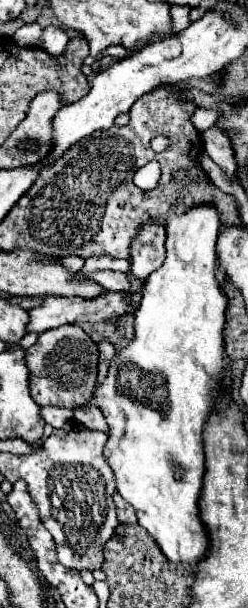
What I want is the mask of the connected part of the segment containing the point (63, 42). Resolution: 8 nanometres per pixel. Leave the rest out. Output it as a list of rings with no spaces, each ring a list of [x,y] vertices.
[[[48,26],[48,28],[44,28],[44,32],[42,32],[42,36],[40,36],[40,46],[42,46],[42,50],[46,50],[50,56],[54,56],[54,58],[58,58],[58,56],[62,56],[64,54],[64,50],[66,50],[66,46],[68,46],[68,34],[64,32],[64,30],[60,30],[60,28],[54,28],[54,26]]]

